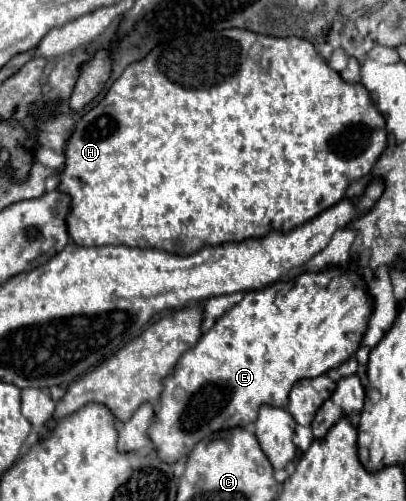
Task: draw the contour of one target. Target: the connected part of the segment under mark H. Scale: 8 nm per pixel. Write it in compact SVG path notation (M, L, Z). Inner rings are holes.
M228 28L228 30L212 30L212 32L202 32L198 36L192 36L192 38L176 38L172 40L170 44L160 44L156 46L148 58L140 60L140 62L134 62L132 66L128 66L128 70L124 70L124 74L112 84L112 88L108 90L106 98L94 106L92 110L88 110L76 124L74 128L74 134L70 136L68 140L68 146L66 146L66 168L60 176L60 190L70 194L72 198L72 204L70 204L70 214L68 214L68 232L72 236L72 240L78 244L78 246L130 246L130 248L156 248L156 250L164 250L164 252L170 252L170 254L178 254L178 256L188 256L188 254L194 254L198 250L202 250L204 246L218 246L218 244L226 244L226 242L240 242L240 240L246 240L246 238L262 238L266 236L270 230L280 230L280 232L288 232L312 218L316 218L322 210L334 206L336 202L340 202L340 198L344 198L346 194L346 188L350 186L350 182L354 180L362 180L366 178L376 160L380 158L380 154L386 150L388 146L388 132L386 132L386 122L384 122L384 116L376 110L376 106L372 104L370 100L370 94L368 90L362 86L362 84L348 84L342 80L342 76L332 70L328 66L328 62L318 56L316 48L304 40L304 38L272 38L272 36L262 36L262 34L256 34L256 32L250 32L250 30L240 30L240 28Z

